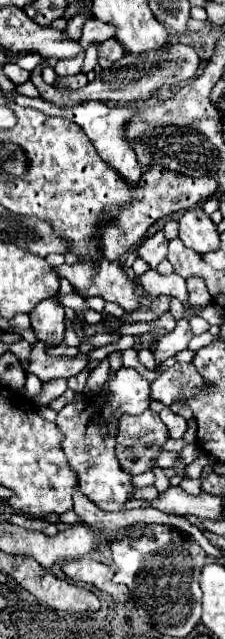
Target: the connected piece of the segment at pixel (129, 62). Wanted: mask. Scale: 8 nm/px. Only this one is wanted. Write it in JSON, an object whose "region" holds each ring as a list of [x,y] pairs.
{"region":[[[168,44],[164,48],[158,50],[148,50],[148,52],[140,52],[140,54],[126,54],[120,62],[114,62],[110,68],[104,68],[100,74],[96,74],[94,82],[88,82],[84,88],[78,90],[60,90],[54,86],[48,86],[42,80],[39,71],[44,67],[44,59],[39,62],[39,66],[32,72],[32,84],[38,88],[40,96],[44,100],[54,102],[56,106],[72,106],[76,102],[88,102],[88,100],[114,100],[114,102],[132,102],[132,100],[140,100],[140,98],[148,98],[152,96],[160,86],[172,86],[172,84],[180,84],[186,82],[190,78],[194,78],[196,68],[200,64],[200,58],[196,56],[192,46],[186,44]]]}

